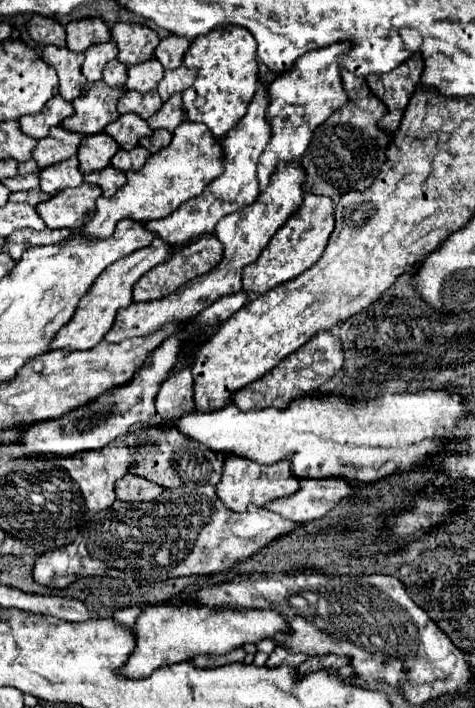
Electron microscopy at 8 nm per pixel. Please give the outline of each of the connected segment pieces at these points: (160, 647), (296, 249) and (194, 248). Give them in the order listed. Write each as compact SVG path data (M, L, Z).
M148 606L132 626L136 648L128 662L120 668L120 676L128 680L144 680L156 668L192 660L196 654L226 654L240 648L246 642L272 638L274 632L286 630L284 620L274 612L262 610L230 610L230 608L206 608L206 606Z
M304 194L304 202L300 204L300 208L278 228L278 232L272 236L272 240L262 250L258 260L244 268L242 272L244 290L264 294L274 286L300 276L322 256L332 230L334 230L334 202L326 196Z
M210 234L210 236L200 236L198 240L192 240L190 244L186 244L186 248L178 248L166 262L154 266L152 270L148 270L136 284L134 284L134 300L138 302L148 302L148 300L158 300L164 298L168 294L172 294L174 290L178 290L182 284L186 284L188 280L202 276L204 272L212 270L218 262L222 260L222 244L220 240Z

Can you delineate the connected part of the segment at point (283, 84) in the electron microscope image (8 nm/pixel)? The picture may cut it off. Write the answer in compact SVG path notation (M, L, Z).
M342 42L308 52L306 56L298 58L298 64L294 64L290 72L280 74L268 86L270 104L266 110L266 120L272 126L272 136L268 142L268 152L274 154L272 166L276 166L278 162L300 160L312 140L314 130L322 122L326 122L332 112L346 104L346 92L342 88L338 66L338 58L342 56L342 52L346 52L346 48L350 48L350 44Z

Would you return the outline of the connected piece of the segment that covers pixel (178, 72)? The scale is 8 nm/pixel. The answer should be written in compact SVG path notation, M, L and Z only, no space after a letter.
M186 66L166 70L164 78L158 82L158 94L166 102L174 92L182 92L182 90L190 88L192 82L194 82L194 72L190 68L186 68Z

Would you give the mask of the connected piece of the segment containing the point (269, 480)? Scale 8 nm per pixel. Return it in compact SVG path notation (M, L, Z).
M230 454L224 460L224 472L222 472L222 480L216 486L216 494L222 500L222 504L226 504L228 510L246 512L246 506L250 506L250 504L264 506L270 500L294 494L298 488L300 488L300 482L292 474L288 460L280 460L276 464L262 466L262 464L256 464L256 462L248 460L248 458Z

